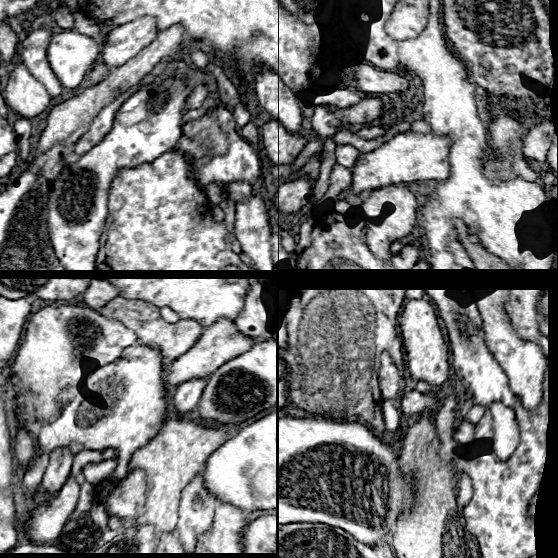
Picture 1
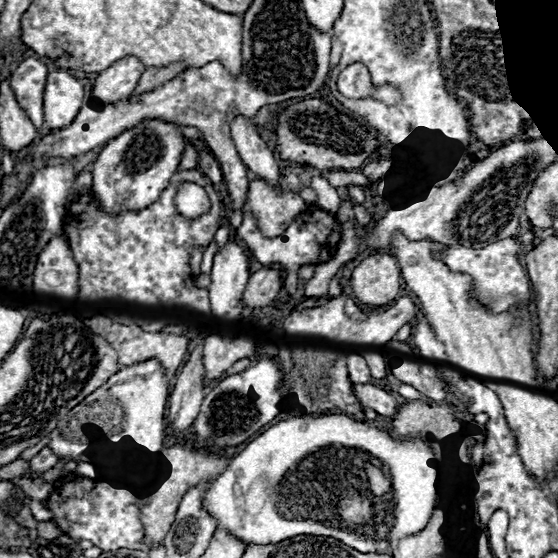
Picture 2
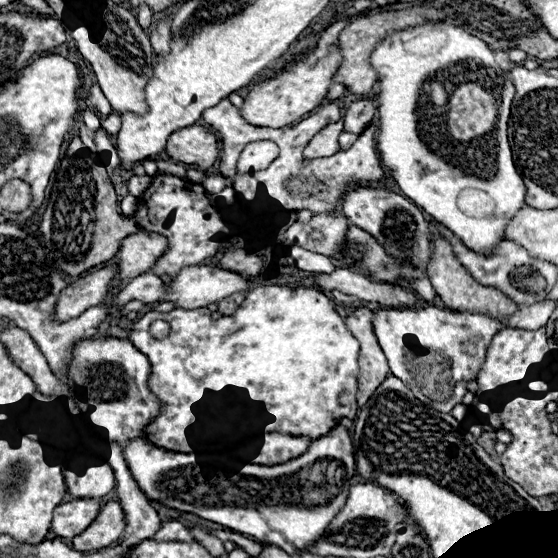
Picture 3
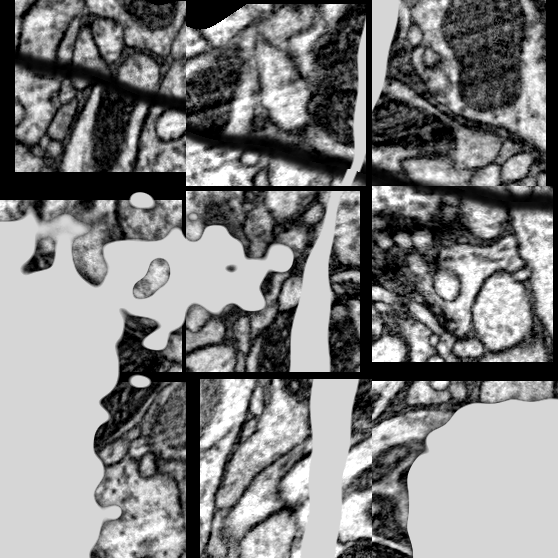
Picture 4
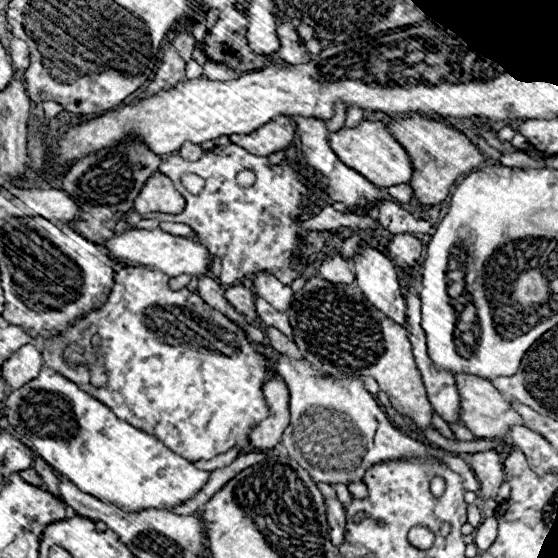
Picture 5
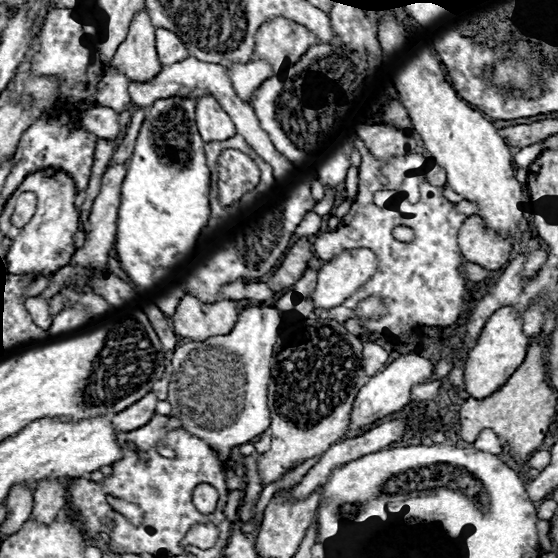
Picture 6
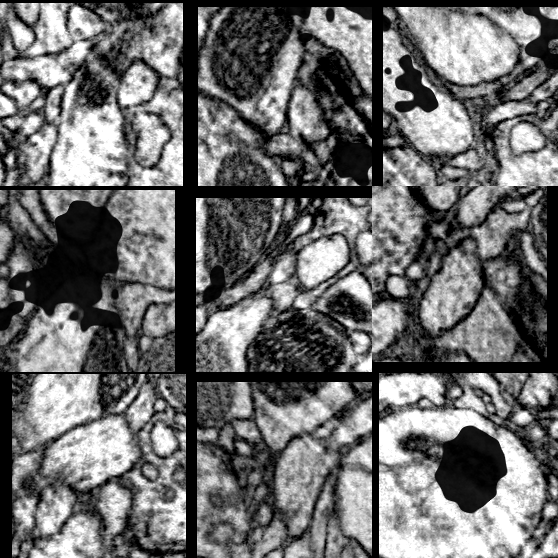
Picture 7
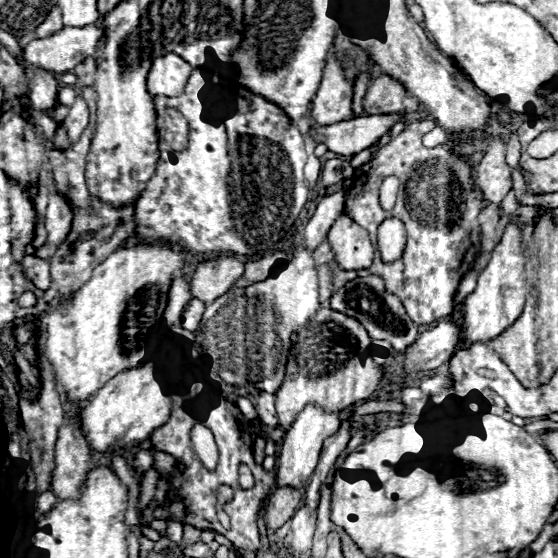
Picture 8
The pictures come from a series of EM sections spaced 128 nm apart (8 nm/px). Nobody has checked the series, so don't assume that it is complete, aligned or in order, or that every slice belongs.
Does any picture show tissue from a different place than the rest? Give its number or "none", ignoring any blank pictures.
none

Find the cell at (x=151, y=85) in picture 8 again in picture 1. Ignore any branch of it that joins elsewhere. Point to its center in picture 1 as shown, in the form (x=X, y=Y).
(x=71, y=54)

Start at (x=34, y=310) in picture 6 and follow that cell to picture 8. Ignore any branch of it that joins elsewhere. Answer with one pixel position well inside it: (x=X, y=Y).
(x=37, y=271)

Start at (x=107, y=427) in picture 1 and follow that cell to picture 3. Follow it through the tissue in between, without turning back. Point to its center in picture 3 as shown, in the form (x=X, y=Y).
(x=435, y=355)

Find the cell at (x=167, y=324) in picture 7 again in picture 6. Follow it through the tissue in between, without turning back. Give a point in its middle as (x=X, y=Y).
(x=193, y=320)

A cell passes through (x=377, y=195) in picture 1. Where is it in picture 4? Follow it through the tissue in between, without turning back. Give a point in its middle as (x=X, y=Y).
(x=485, y=219)

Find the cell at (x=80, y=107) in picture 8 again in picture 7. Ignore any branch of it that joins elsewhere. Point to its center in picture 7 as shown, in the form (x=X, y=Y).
(x=38, y=147)

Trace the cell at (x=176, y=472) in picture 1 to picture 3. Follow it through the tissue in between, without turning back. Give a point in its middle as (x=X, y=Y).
(x=454, y=284)

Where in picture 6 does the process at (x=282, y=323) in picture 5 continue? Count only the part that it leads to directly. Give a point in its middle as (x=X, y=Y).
(x=306, y=286)

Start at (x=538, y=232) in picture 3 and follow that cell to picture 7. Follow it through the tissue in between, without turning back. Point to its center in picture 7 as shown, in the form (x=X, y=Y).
(x=300, y=474)

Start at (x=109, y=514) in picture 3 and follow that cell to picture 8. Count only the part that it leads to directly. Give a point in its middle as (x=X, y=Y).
(x=78, y=1)

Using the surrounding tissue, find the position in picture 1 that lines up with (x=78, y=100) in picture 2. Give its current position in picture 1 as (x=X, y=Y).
(x=92, y=53)

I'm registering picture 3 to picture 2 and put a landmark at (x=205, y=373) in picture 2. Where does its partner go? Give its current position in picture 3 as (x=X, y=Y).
(x=388, y=283)

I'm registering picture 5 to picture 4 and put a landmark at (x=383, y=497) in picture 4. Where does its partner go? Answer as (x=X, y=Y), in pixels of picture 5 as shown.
(x=493, y=319)

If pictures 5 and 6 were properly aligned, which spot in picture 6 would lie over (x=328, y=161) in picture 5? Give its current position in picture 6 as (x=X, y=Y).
(x=472, y=325)

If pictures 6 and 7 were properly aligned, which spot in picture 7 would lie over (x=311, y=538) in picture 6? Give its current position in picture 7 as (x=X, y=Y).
(x=321, y=522)

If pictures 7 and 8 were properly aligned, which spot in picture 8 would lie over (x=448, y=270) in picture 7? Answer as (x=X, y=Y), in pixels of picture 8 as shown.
(x=486, y=291)

